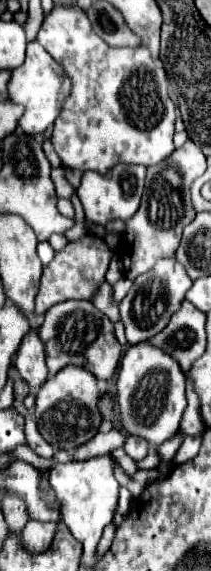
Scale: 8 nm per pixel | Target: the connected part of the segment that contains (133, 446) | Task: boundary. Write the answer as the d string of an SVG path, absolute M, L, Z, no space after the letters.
M127 439L125 445L123 445L125 453L133 459L133 461L141 461L147 457L149 453L149 445L143 443L143 439Z

